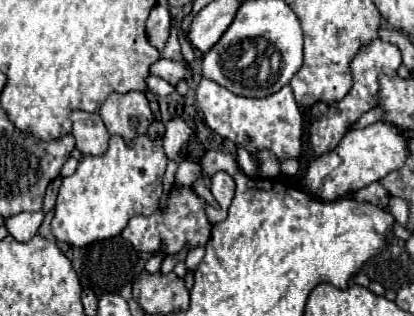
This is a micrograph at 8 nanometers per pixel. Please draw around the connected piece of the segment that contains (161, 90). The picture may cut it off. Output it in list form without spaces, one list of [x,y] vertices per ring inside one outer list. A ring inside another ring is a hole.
[[[154,75],[147,78],[147,85],[149,89],[158,96],[167,96],[175,90],[174,86],[171,86],[167,81]]]

